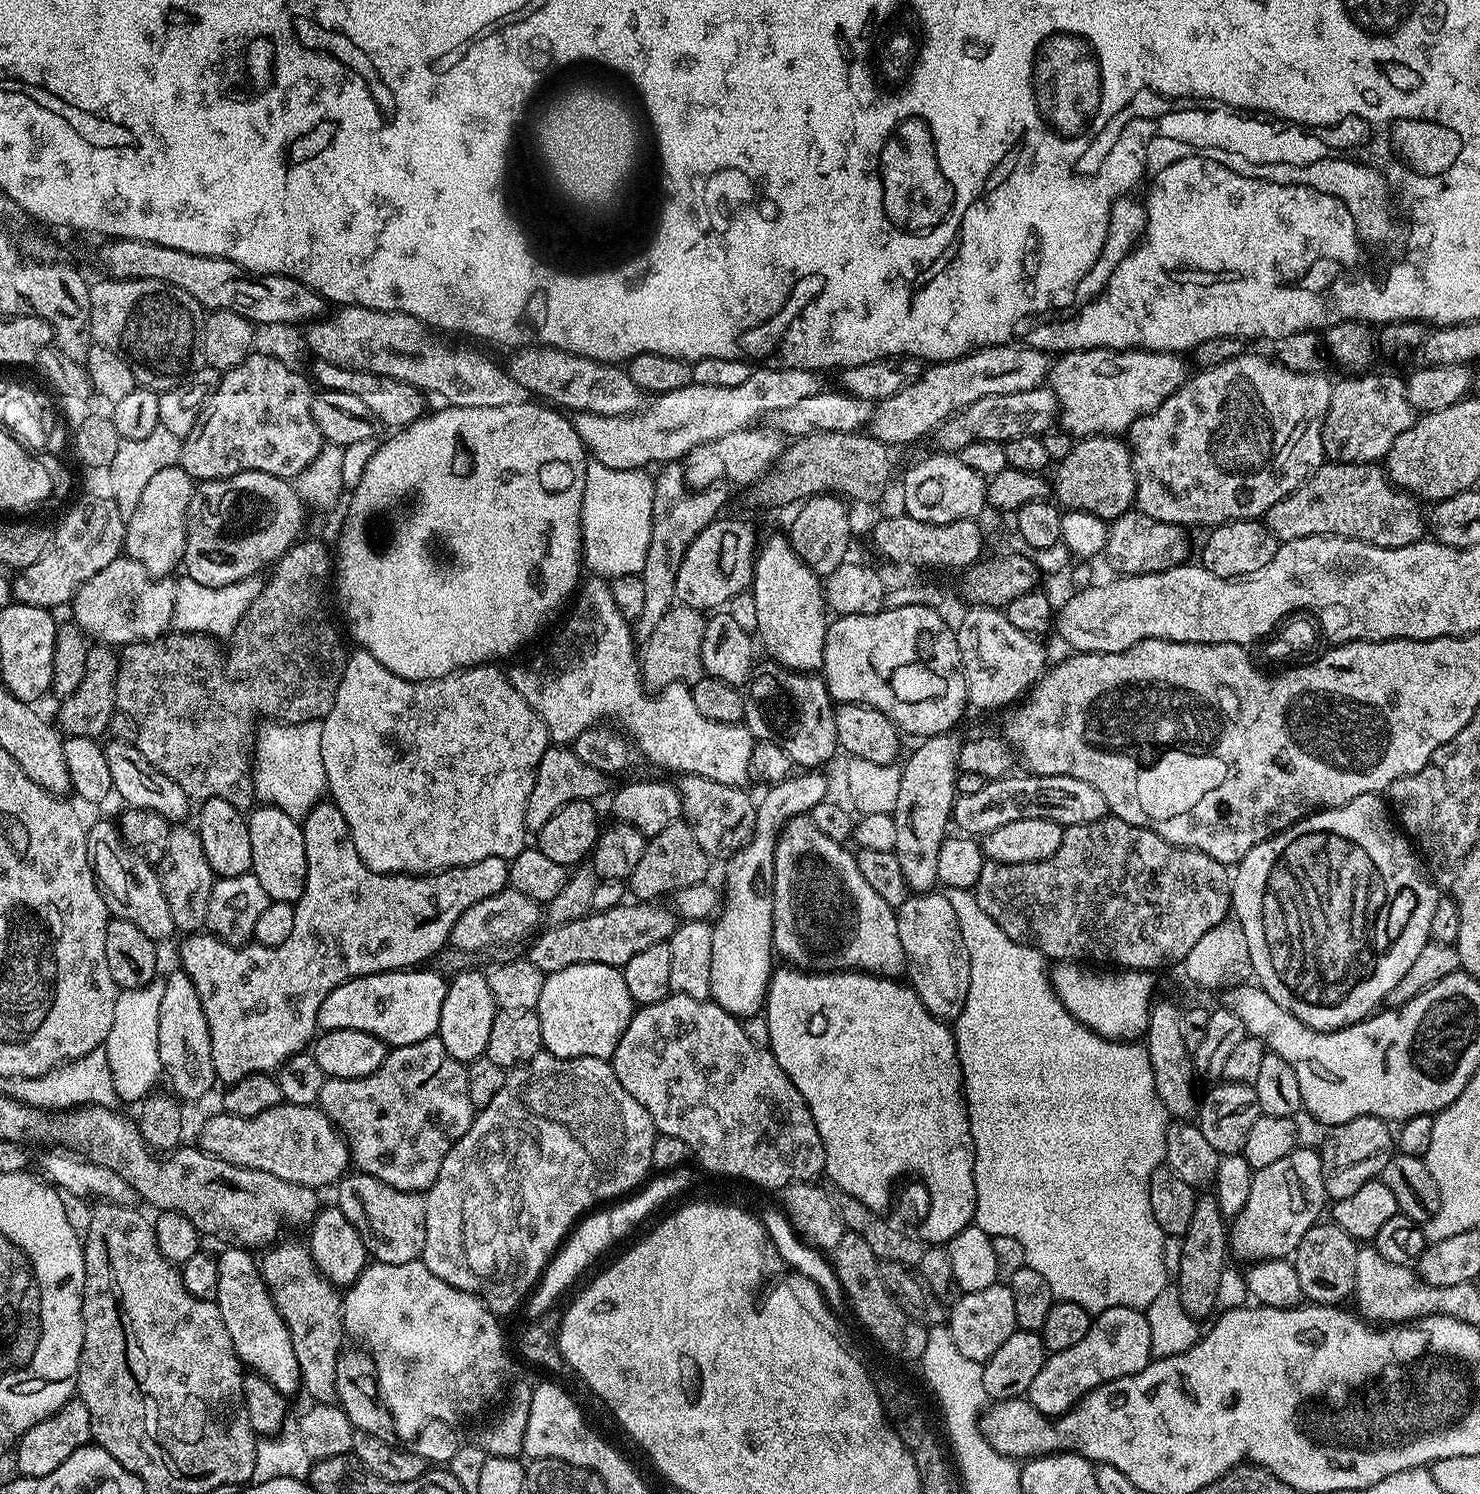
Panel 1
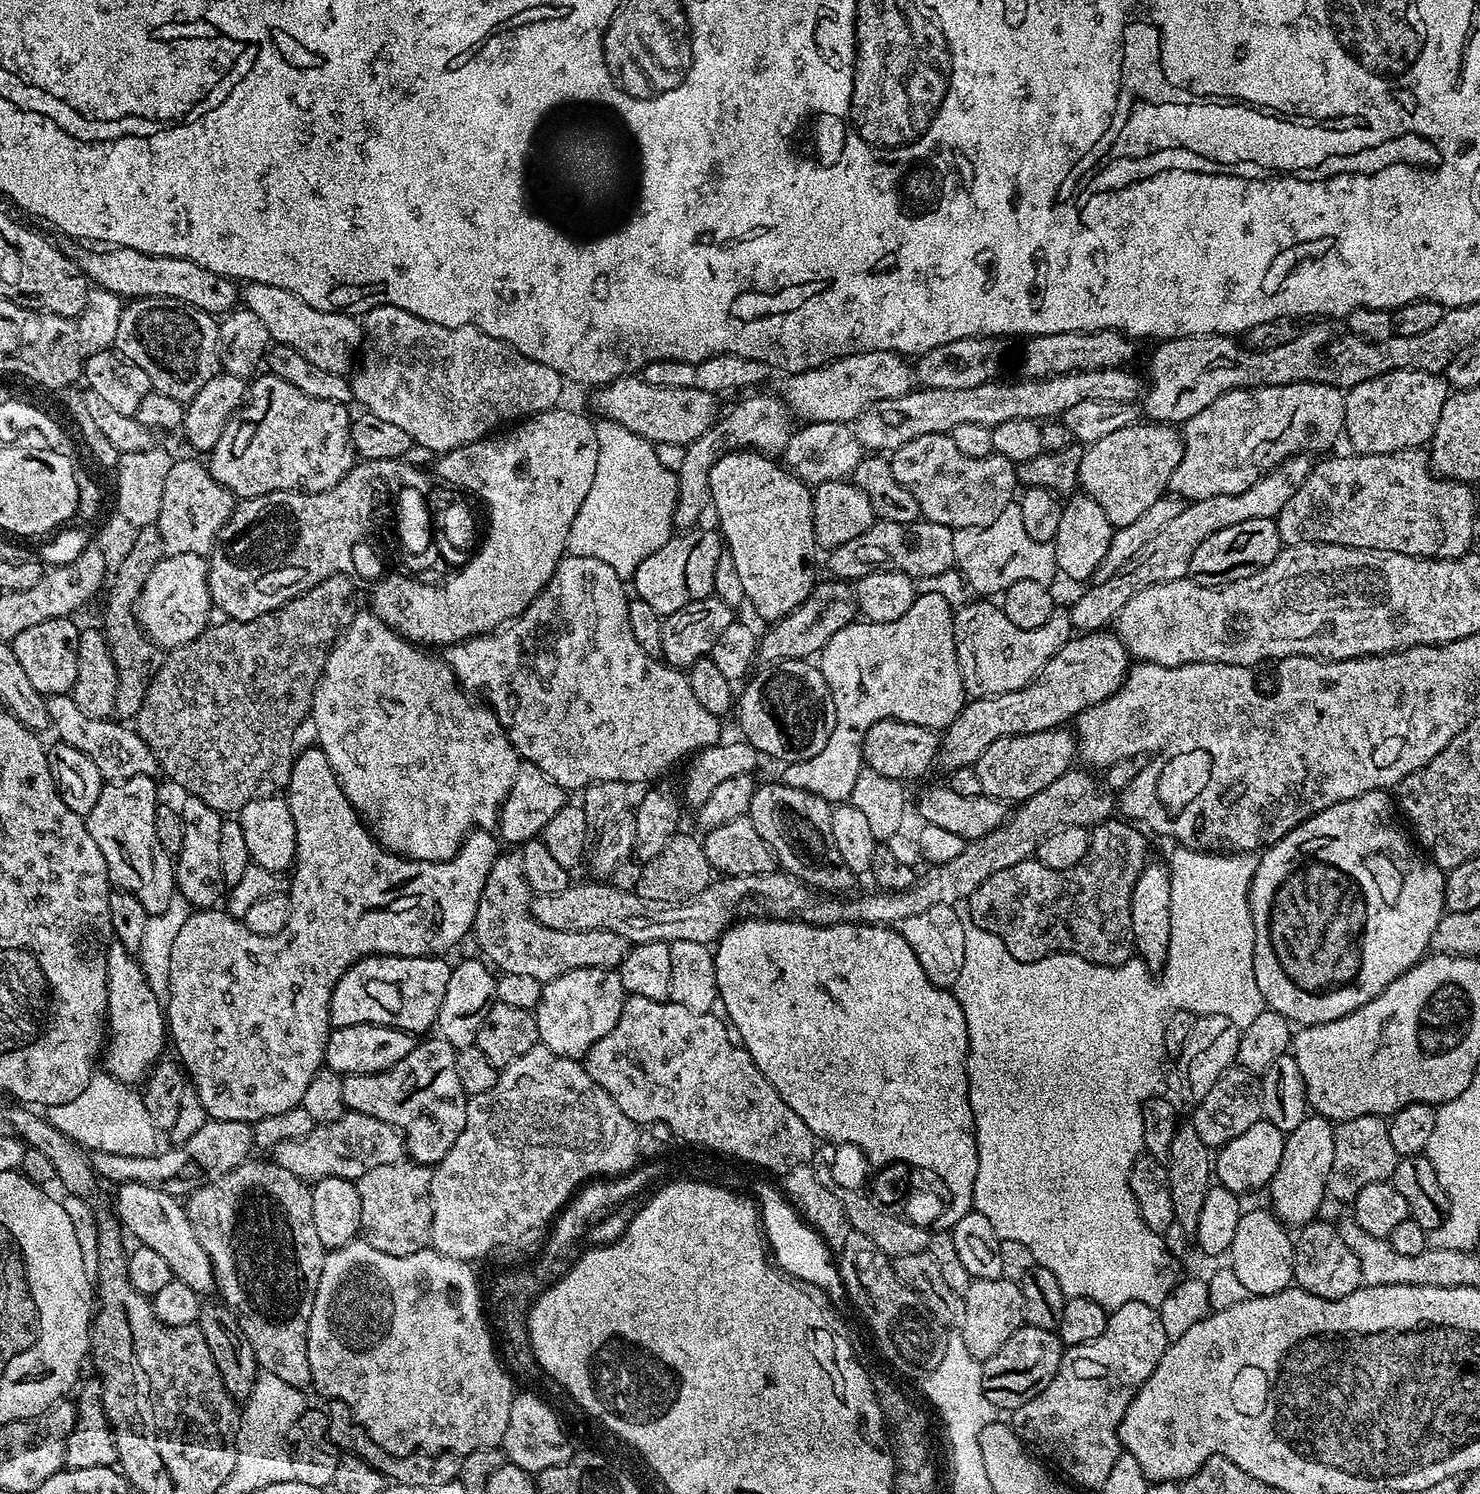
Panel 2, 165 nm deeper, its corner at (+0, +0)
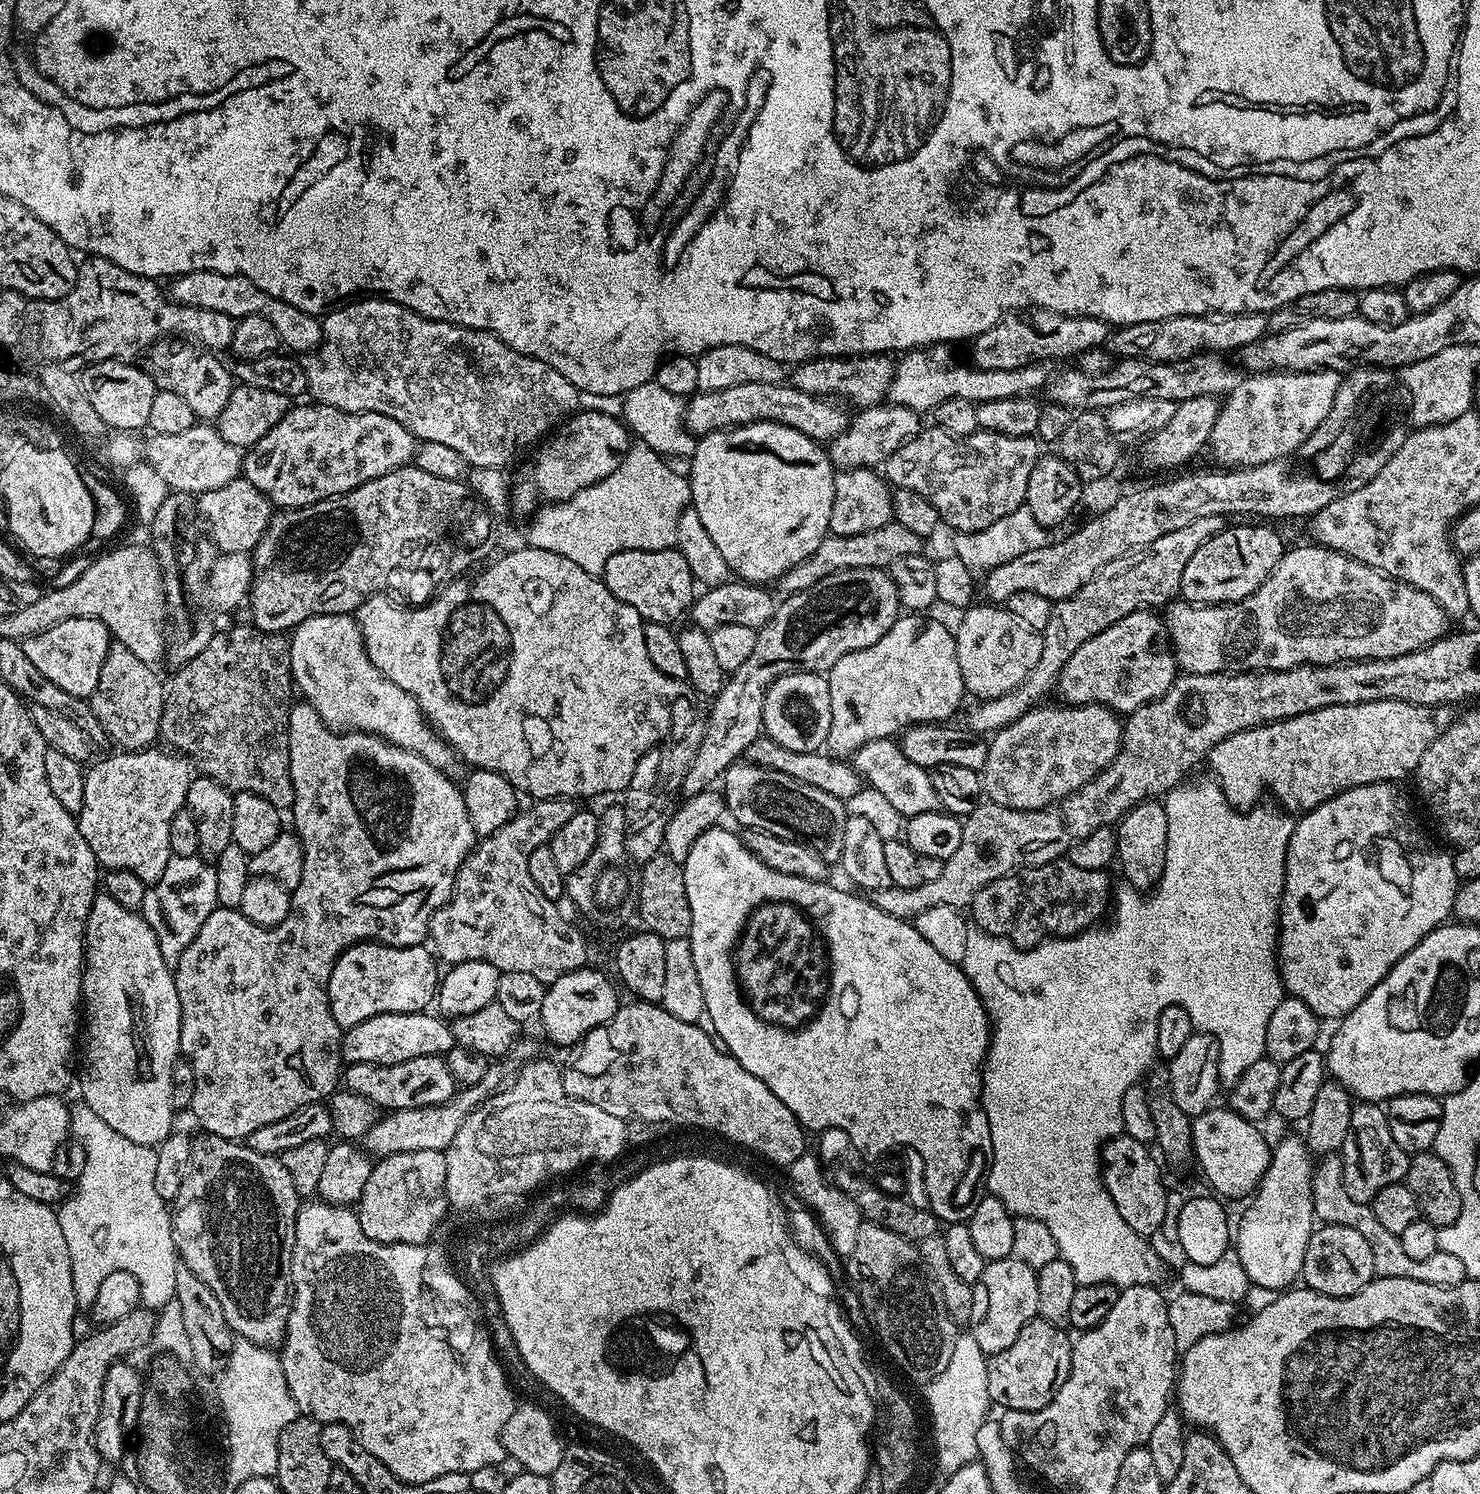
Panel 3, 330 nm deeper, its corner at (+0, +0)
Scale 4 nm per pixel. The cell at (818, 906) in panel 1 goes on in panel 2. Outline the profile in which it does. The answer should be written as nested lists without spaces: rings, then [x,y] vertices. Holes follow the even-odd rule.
[[[783,782],[761,783],[754,798],[750,798],[747,819],[752,821],[754,830],[758,830],[762,842],[768,844],[775,863],[783,871],[820,892],[844,894],[849,891],[847,888],[851,886],[854,874],[846,862],[842,862],[838,846],[834,846],[834,833],[830,830],[832,810],[833,805],[818,794],[786,786]]]

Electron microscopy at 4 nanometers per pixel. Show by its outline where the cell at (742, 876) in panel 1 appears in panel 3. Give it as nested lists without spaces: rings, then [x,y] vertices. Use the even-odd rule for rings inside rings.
[[[904,614],[899,620],[874,642],[874,646],[866,646],[862,650],[854,650],[838,662],[834,662],[832,669],[826,674],[828,689],[830,690],[830,734],[828,735],[827,751],[837,758],[851,758],[859,748],[866,746],[866,742],[875,740],[886,740],[903,733],[905,728],[912,727],[913,724],[939,724],[951,721],[951,716],[960,708],[960,703],[966,700],[964,683],[962,682],[962,670],[958,670],[958,654],[956,653],[956,638],[951,627],[948,628],[940,620],[931,620],[928,614]]]

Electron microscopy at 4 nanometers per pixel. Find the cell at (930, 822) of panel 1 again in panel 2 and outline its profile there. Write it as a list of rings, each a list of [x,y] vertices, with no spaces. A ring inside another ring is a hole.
[[[1101,630],[1099,632],[1086,632],[1073,635],[1072,639],[1066,641],[1042,666],[1042,670],[1036,675],[1035,680],[1031,680],[1022,690],[1010,690],[1010,694],[998,694],[997,696],[981,696],[972,698],[965,703],[964,708],[950,722],[948,727],[943,729],[940,741],[939,763],[945,764],[945,769],[970,768],[976,765],[978,758],[982,758],[984,751],[993,742],[998,742],[998,738],[1003,736],[1021,736],[1022,734],[1034,734],[1035,732],[1045,732],[1051,728],[1058,728],[1075,721],[1076,715],[1098,702],[1102,702],[1114,694],[1126,678],[1130,667],[1130,657],[1128,648],[1120,641],[1120,637],[1112,630]]]

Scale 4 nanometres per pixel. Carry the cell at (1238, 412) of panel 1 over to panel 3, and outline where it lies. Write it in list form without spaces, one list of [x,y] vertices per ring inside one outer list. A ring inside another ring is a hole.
[[[1321,368],[1315,372],[1258,372],[1255,374],[1245,375],[1239,382],[1238,386],[1234,386],[1234,390],[1223,397],[1220,413],[1214,422],[1214,428],[1210,430],[1210,438],[1208,439],[1206,448],[1212,456],[1217,460],[1217,465],[1223,466],[1225,469],[1234,468],[1253,468],[1259,464],[1265,464],[1271,460],[1283,460],[1299,453],[1302,442],[1306,442],[1306,438],[1310,438],[1310,434],[1314,434],[1314,430],[1318,430],[1318,426],[1322,426],[1322,418],[1326,418],[1326,414],[1330,414],[1330,406],[1334,402],[1334,394],[1338,394],[1338,386],[1340,385],[1341,373],[1330,370],[1329,368]]]

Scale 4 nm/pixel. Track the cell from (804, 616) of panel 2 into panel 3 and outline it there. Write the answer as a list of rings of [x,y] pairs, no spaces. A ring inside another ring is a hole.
[[[855,568],[842,570],[822,578],[822,582],[814,582],[810,590],[802,590],[793,596],[785,596],[776,605],[776,612],[757,631],[754,650],[750,658],[746,658],[743,666],[738,666],[725,679],[722,690],[711,701],[712,709],[708,712],[708,725],[704,728],[704,737],[696,748],[692,760],[687,761],[688,769],[684,775],[685,797],[699,792],[709,791],[712,784],[723,777],[729,766],[737,763],[747,753],[748,747],[761,736],[764,723],[762,722],[762,706],[766,702],[766,690],[779,676],[788,672],[818,672],[827,674],[834,662],[854,650],[862,650],[866,646],[874,646],[890,626],[902,615],[898,590],[883,568]]]

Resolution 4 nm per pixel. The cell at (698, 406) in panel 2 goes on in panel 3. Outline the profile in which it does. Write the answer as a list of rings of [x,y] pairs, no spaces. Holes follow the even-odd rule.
[[[746,382],[746,386],[730,386],[726,390],[697,391],[696,395],[687,397],[684,424],[693,436],[699,438],[711,432],[721,432],[724,428],[743,428],[746,424],[774,422],[790,426],[812,440],[830,442],[842,434],[842,430],[846,430],[850,412],[839,399],[824,395],[795,388],[791,382]]]

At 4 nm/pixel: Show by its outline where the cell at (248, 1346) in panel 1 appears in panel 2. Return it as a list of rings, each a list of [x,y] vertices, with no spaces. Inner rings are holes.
[[[142,1183],[121,1184],[115,1192],[115,1215],[123,1229],[137,1239],[137,1243],[157,1251],[170,1266],[173,1277],[186,1283],[191,1289],[203,1292],[210,1287],[212,1289],[215,1287],[215,1276],[212,1263],[209,1262],[209,1255],[198,1242],[187,1209],[177,1197],[168,1195],[164,1191],[154,1190],[153,1187],[144,1186]]]

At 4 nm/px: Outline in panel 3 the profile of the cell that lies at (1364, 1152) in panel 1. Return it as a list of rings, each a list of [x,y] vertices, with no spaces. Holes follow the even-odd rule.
[[[1353,1103],[1350,1114],[1350,1130],[1346,1130],[1342,1149],[1342,1178],[1346,1186],[1346,1194],[1354,1198],[1354,1202],[1371,1205],[1373,1198],[1385,1186],[1399,1184],[1408,1175],[1409,1153],[1394,1142],[1390,1135],[1388,1113],[1379,1103]]]

